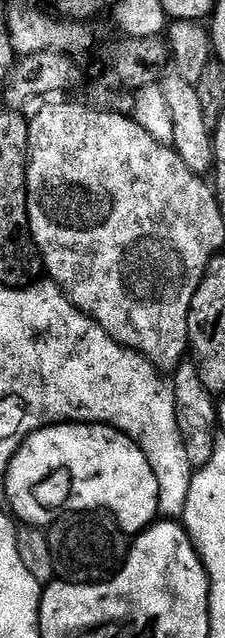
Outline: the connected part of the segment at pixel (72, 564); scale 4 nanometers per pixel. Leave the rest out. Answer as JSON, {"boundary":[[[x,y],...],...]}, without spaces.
{"boundary":[[[64,514],[51,521],[47,529],[48,552],[61,581],[74,584],[99,584],[117,571],[126,552],[120,541],[120,528],[108,514]]]}

